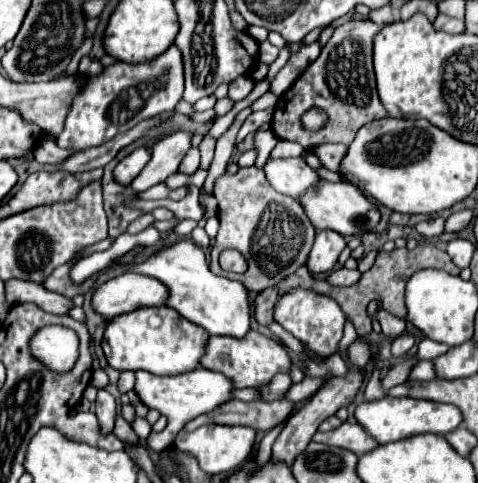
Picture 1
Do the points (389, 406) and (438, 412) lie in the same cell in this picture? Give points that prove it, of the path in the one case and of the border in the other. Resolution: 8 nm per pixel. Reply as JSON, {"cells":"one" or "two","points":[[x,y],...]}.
{"cells":"one","points":[[426,427]]}

